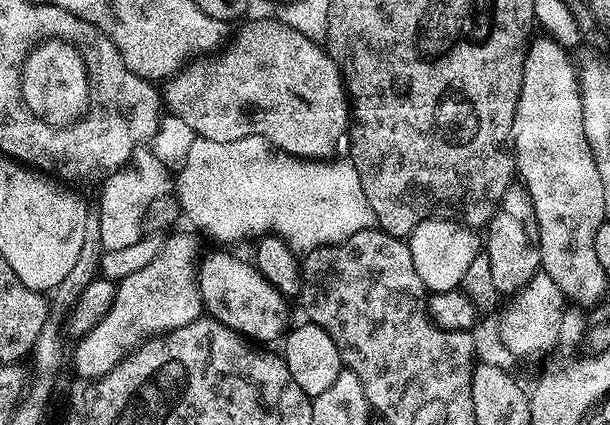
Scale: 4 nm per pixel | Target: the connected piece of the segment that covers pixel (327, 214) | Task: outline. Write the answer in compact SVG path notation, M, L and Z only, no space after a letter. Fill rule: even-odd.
M263 137L241 138L239 142L211 142L198 138L191 142L187 162L183 162L176 173L177 189L173 189L172 169L152 151L138 149L132 153L131 160L133 166L122 167L108 175L99 200L96 216L100 220L100 242L104 251L123 250L135 244L144 233L142 220L147 207L157 198L172 195L174 190L184 219L189 219L198 228L198 233L206 232L217 240L241 240L244 236L257 238L262 234L277 233L297 254L310 252L324 244L337 244L351 238L351 234L359 234L359 230L374 227L377 222L352 163L329 164L331 162L322 159L301 159L276 150Z

